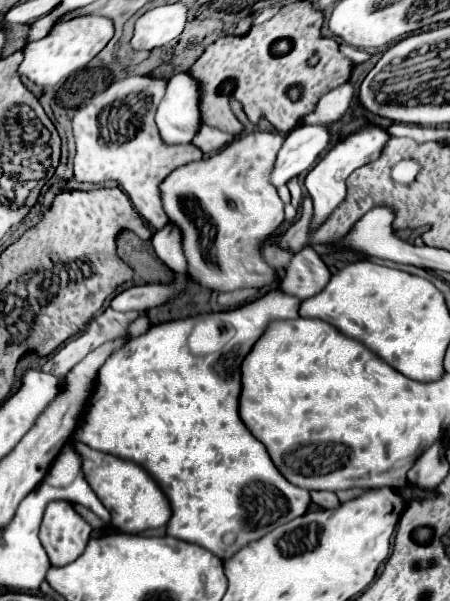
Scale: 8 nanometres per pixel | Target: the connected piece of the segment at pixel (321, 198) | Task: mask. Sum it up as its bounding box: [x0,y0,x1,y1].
[304,124,390,228]

